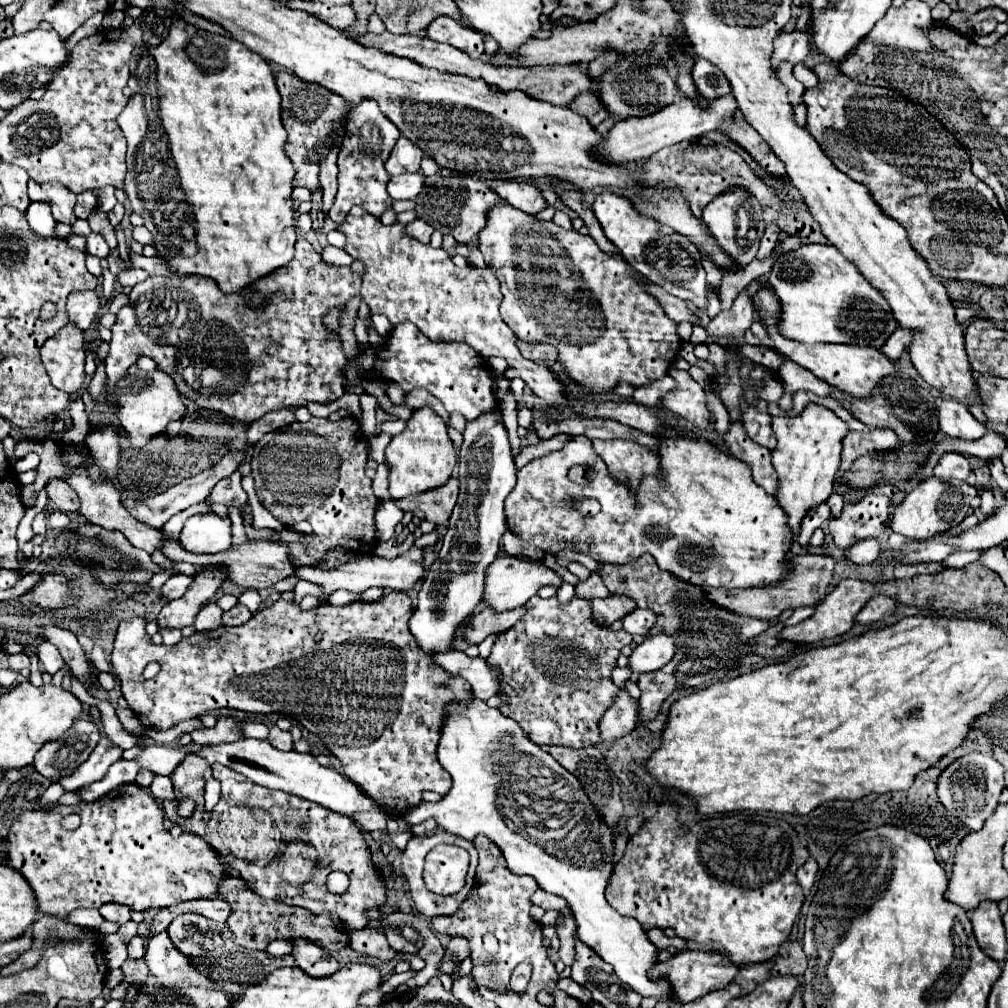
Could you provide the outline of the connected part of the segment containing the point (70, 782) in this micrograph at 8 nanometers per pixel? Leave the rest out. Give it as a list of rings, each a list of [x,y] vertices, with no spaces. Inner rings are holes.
[[[102,737],[102,741],[90,753],[88,761],[84,761],[84,765],[80,765],[80,769],[76,769],[76,773],[72,773],[72,777],[64,777],[64,781],[60,781],[60,785],[66,791],[74,791],[84,785],[96,783],[106,775],[108,767],[120,759],[122,759],[122,749],[118,745],[114,745],[108,737]]]

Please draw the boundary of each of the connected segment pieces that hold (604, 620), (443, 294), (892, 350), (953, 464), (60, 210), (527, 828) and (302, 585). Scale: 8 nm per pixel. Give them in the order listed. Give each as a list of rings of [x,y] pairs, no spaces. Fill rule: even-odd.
[[[610,595],[606,599],[590,599],[590,605],[592,605],[592,615],[596,617],[596,621],[608,627],[614,621],[622,619],[624,615],[628,615],[636,607],[636,601],[632,601],[630,597]]]
[[[354,207],[338,229],[348,239],[344,251],[360,259],[366,267],[360,295],[372,315],[386,315],[392,327],[410,321],[432,341],[464,341],[482,357],[502,357],[508,361],[506,373],[510,377],[522,377],[540,399],[554,405],[568,405],[554,371],[522,357],[514,331],[498,313],[502,301],[500,281],[490,269],[472,265],[460,269],[444,249],[418,243],[406,235],[404,225],[394,223],[386,227],[360,207]]]
[[[896,329],[890,339],[882,345],[882,351],[888,359],[896,361],[900,359],[900,355],[908,349],[908,341],[912,341],[912,333],[908,333],[906,329]]]
[[[944,453],[934,467],[934,475],[940,479],[960,479],[966,481],[972,473],[972,467],[964,455]]]
[[[28,181],[28,195],[32,201],[46,201],[52,207],[52,215],[60,223],[76,223],[74,215],[74,205],[76,205],[76,195],[70,193],[64,185],[60,183],[34,183]]]
[[[472,693],[468,701],[462,703],[464,705],[458,705],[458,701],[448,703],[438,743],[438,761],[452,775],[452,787],[436,803],[420,801],[416,807],[406,809],[402,813],[404,821],[416,825],[434,819],[446,833],[460,835],[468,841],[474,841],[476,835],[492,839],[504,851],[512,873],[528,873],[544,891],[556,893],[568,901],[578,923],[578,937],[614,967],[614,973],[624,985],[642,997],[654,997],[670,1007],[678,1005],[668,979],[650,979],[648,975],[650,967],[658,963],[658,947],[650,943],[636,919],[614,911],[604,897],[612,871],[612,831],[598,821],[598,813],[584,795],[582,785],[572,773],[556,763],[550,753],[532,743],[516,721],[504,717],[498,709],[488,707]],[[504,753],[508,753],[508,761],[500,761]],[[518,755],[532,755],[532,761],[540,765],[540,769],[536,769],[536,783],[516,785],[518,779],[508,765],[512,765]],[[536,791],[540,791],[540,795]],[[542,797],[544,801],[572,803],[572,817],[566,825],[544,825],[542,821],[534,821],[534,817],[538,817],[534,803]],[[550,833],[562,833],[562,839],[554,839]]]
[[[300,580],[297,583],[295,590],[294,590],[293,602],[299,605],[302,599],[304,598],[304,596],[306,596],[307,594],[314,595],[317,598],[321,599],[322,588],[308,581]]]

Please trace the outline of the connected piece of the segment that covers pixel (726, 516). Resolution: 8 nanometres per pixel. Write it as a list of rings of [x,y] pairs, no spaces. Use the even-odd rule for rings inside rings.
[[[574,437],[570,443],[564,445],[564,449],[552,451],[552,453],[540,457],[540,459],[530,461],[530,463],[524,465],[522,469],[518,469],[518,483],[516,483],[514,491],[506,497],[506,523],[508,523],[508,529],[510,529],[512,533],[516,533],[518,537],[522,537],[524,541],[532,543],[534,547],[538,547],[538,549],[542,549],[542,551],[546,551],[546,553],[552,553],[552,555],[558,553],[558,549],[562,547],[564,541],[572,541],[580,551],[584,551],[584,553],[588,553],[590,557],[594,557],[596,561],[604,561],[604,563],[626,563],[626,561],[632,561],[632,559],[640,557],[642,553],[652,553],[654,559],[656,559],[656,563],[660,565],[660,569],[670,571],[670,573],[674,573],[676,577],[680,577],[680,579],[684,579],[684,581],[690,581],[690,583],[694,583],[694,585],[702,585],[702,587],[740,587],[740,589],[752,589],[752,587],[760,587],[760,585],[774,585],[776,581],[782,579],[784,573],[788,573],[790,561],[786,561],[786,553],[790,551],[790,547],[792,547],[792,543],[794,543],[794,533],[792,533],[792,529],[790,529],[790,525],[788,525],[788,517],[786,517],[786,513],[782,511],[782,507],[778,505],[776,497],[768,495],[762,487],[758,487],[758,485],[752,481],[752,473],[750,473],[748,465],[744,465],[740,459],[736,459],[736,457],[732,457],[732,455],[728,455],[728,453],[722,453],[720,449],[712,447],[710,443],[706,443],[706,441],[702,441],[702,439],[692,439],[692,437],[666,437],[666,439],[662,441],[662,445],[660,445],[658,455],[660,455],[660,467],[662,467],[660,477],[648,477],[648,475],[646,475],[644,481],[642,481],[642,485],[640,485],[640,489],[638,489],[638,493],[636,493],[636,495],[630,495],[628,489],[626,489],[626,485],[616,483],[616,481],[610,477],[610,473],[608,473],[604,461],[594,453],[590,439],[588,439],[588,437]],[[578,463],[580,463],[580,465],[592,467],[594,477],[592,477],[592,483],[586,485],[586,487],[580,487],[580,485],[576,485],[576,483],[572,483],[572,481],[568,479],[568,467],[578,465]],[[570,497],[572,497],[572,499],[594,497],[594,499],[600,501],[602,511],[600,511],[596,517],[584,517],[584,515],[580,515],[576,509],[572,509],[572,507],[566,505],[566,501],[568,501]]]

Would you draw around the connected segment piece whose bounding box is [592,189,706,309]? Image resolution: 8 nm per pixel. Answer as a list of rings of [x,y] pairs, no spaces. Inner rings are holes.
[[[602,191],[594,199],[594,215],[600,221],[606,237],[618,247],[622,257],[648,281],[664,287],[670,295],[692,301],[696,307],[706,307],[706,273],[700,251],[680,233],[652,219],[642,217],[620,191]]]

